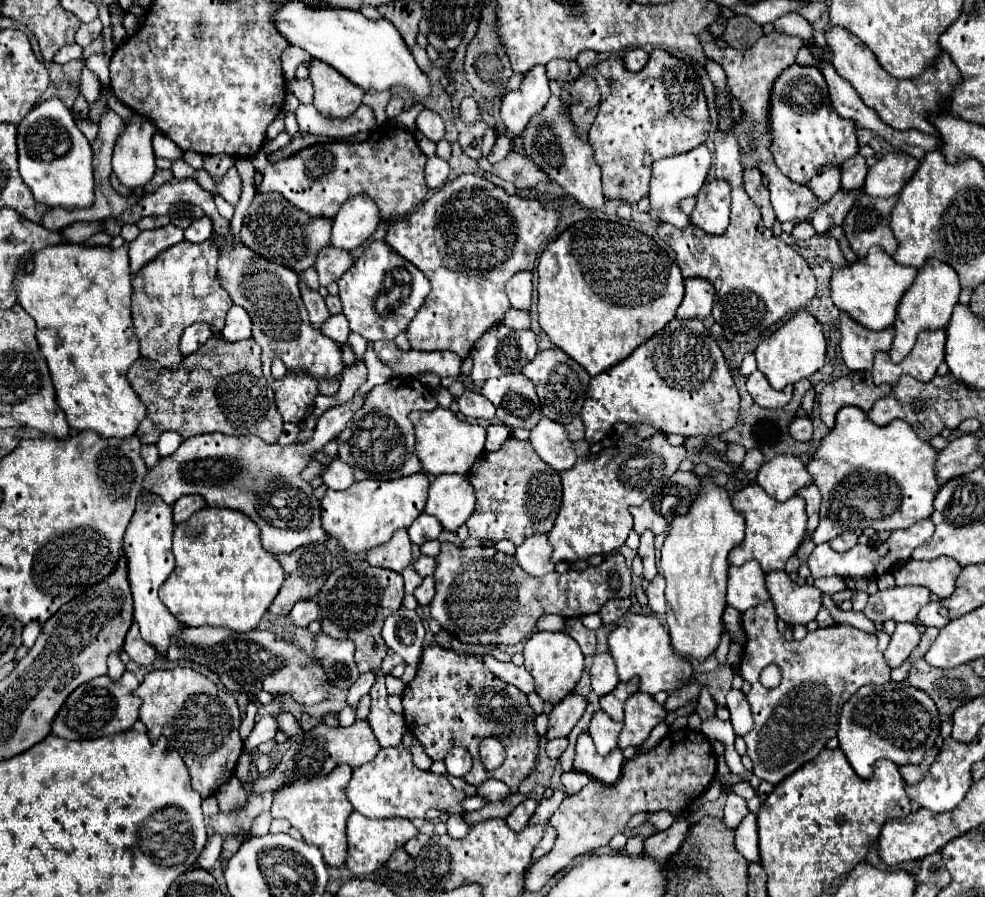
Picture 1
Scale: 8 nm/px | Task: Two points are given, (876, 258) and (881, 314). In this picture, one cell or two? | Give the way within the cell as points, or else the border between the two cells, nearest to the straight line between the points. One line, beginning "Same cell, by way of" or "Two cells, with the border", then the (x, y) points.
Same cell, by way of (879, 272), (876, 295)

